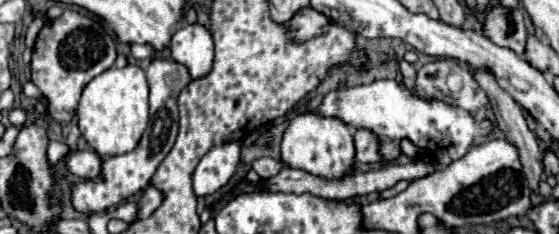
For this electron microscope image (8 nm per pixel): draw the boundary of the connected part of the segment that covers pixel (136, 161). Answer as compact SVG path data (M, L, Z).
M156 57L146 69L148 75L148 85L150 85L150 121L148 127L134 151L128 151L124 155L114 155L104 159L102 163L102 181L86 181L78 183L72 187L72 203L78 211L88 213L88 211L104 211L110 205L118 205L120 201L128 199L130 195L146 189L150 185L152 175L156 173L156 167L162 163L162 159L168 155L176 141L178 133L178 105L176 99L180 91L192 81L190 71L172 59Z

